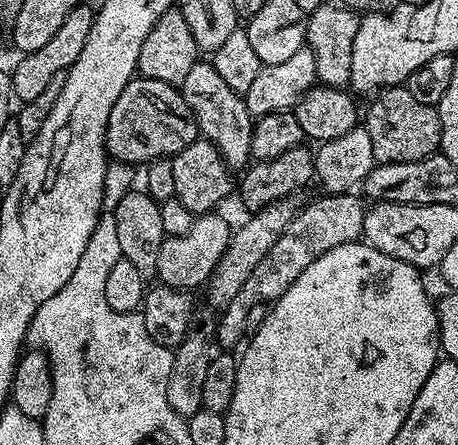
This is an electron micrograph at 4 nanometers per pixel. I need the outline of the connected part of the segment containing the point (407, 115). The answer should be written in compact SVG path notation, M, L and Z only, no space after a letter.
M404 85L387 86L372 99L369 115L364 115L365 131L371 136L374 159L382 162L418 162L438 153L441 145L441 121L436 106L419 104Z

